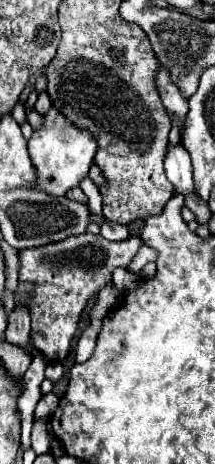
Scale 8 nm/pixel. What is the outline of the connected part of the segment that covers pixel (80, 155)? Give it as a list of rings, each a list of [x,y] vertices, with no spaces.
[[[49,109],[45,115],[45,125],[33,131],[29,139],[29,155],[37,169],[37,183],[41,189],[53,195],[65,195],[69,189],[77,187],[83,177],[87,177],[89,167],[93,165],[93,157],[97,153],[97,143],[85,131],[77,131],[57,109]]]

